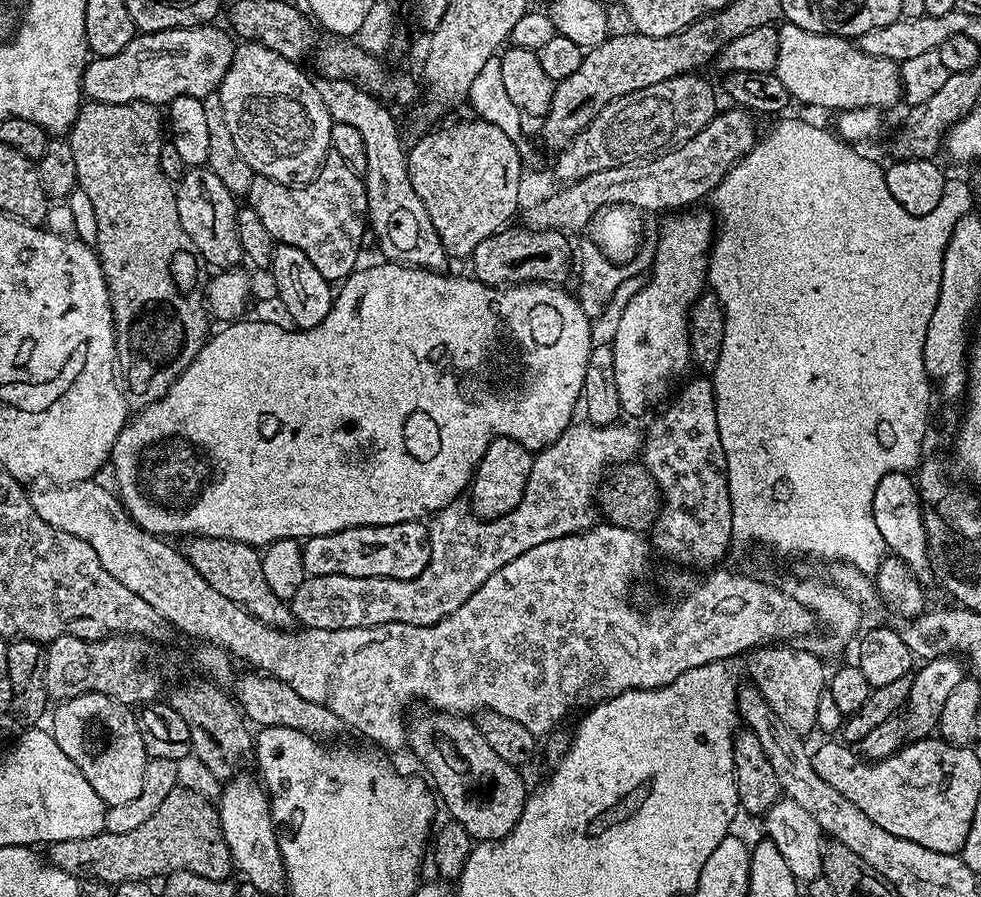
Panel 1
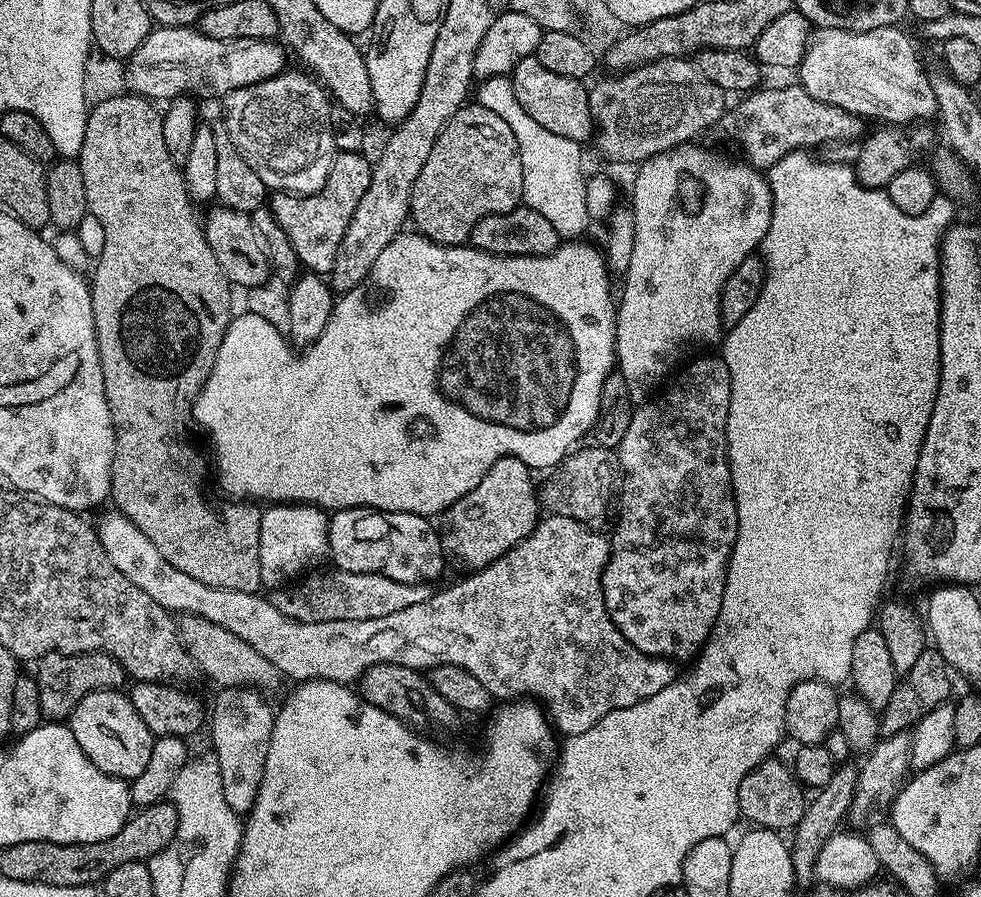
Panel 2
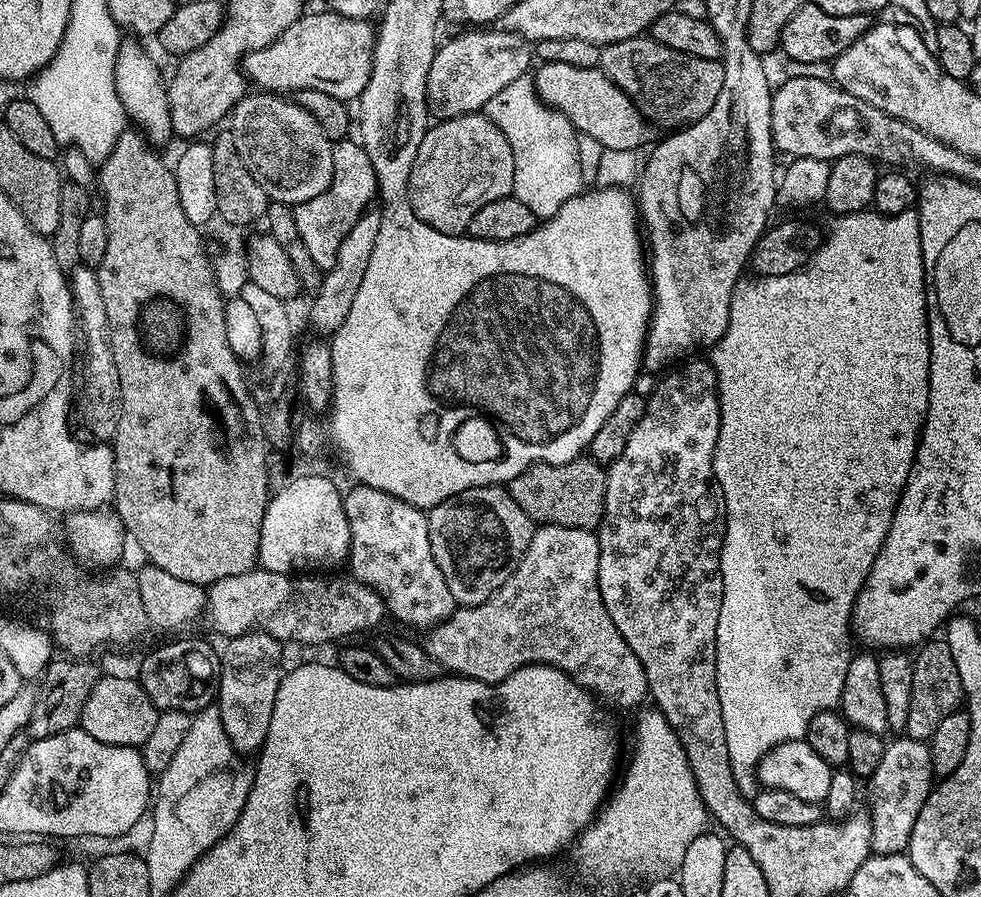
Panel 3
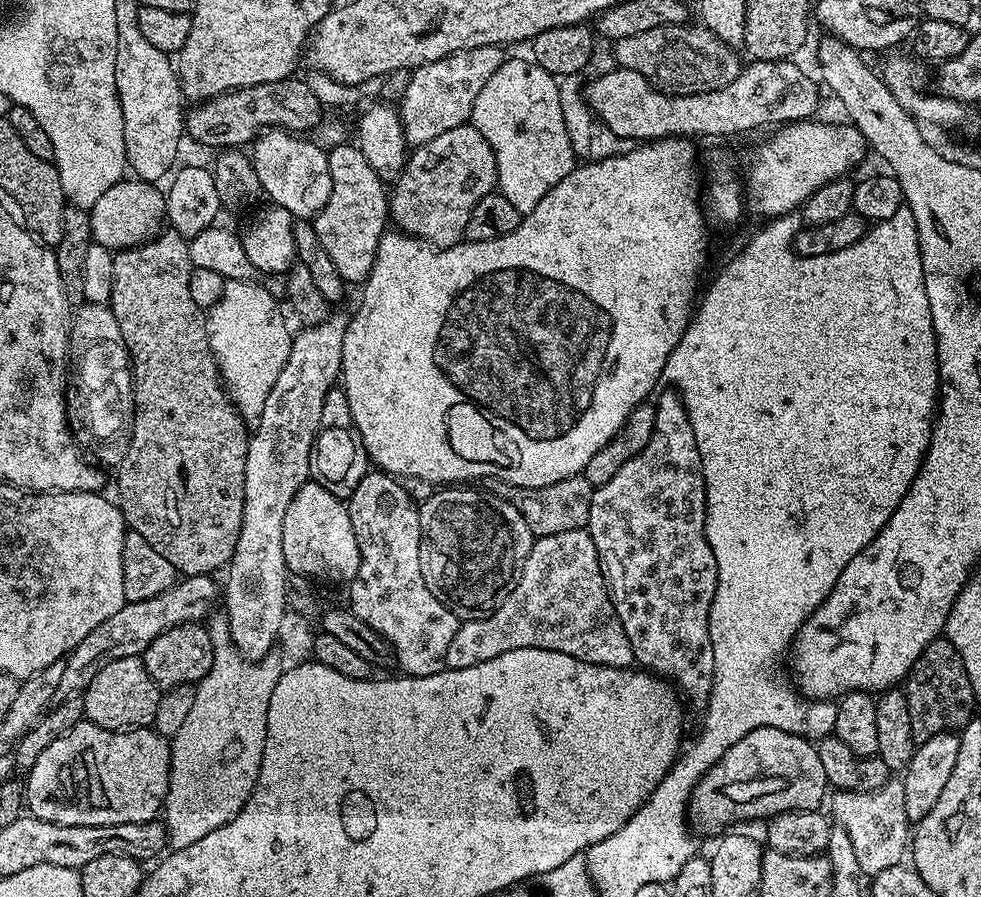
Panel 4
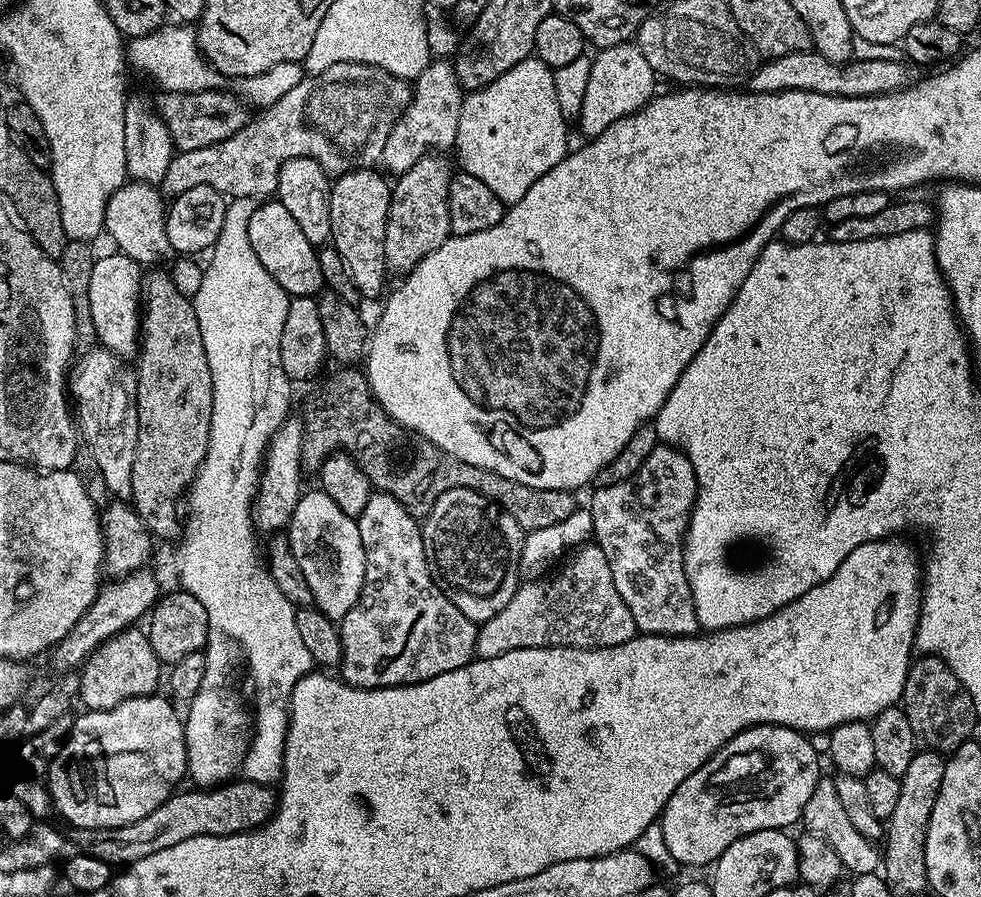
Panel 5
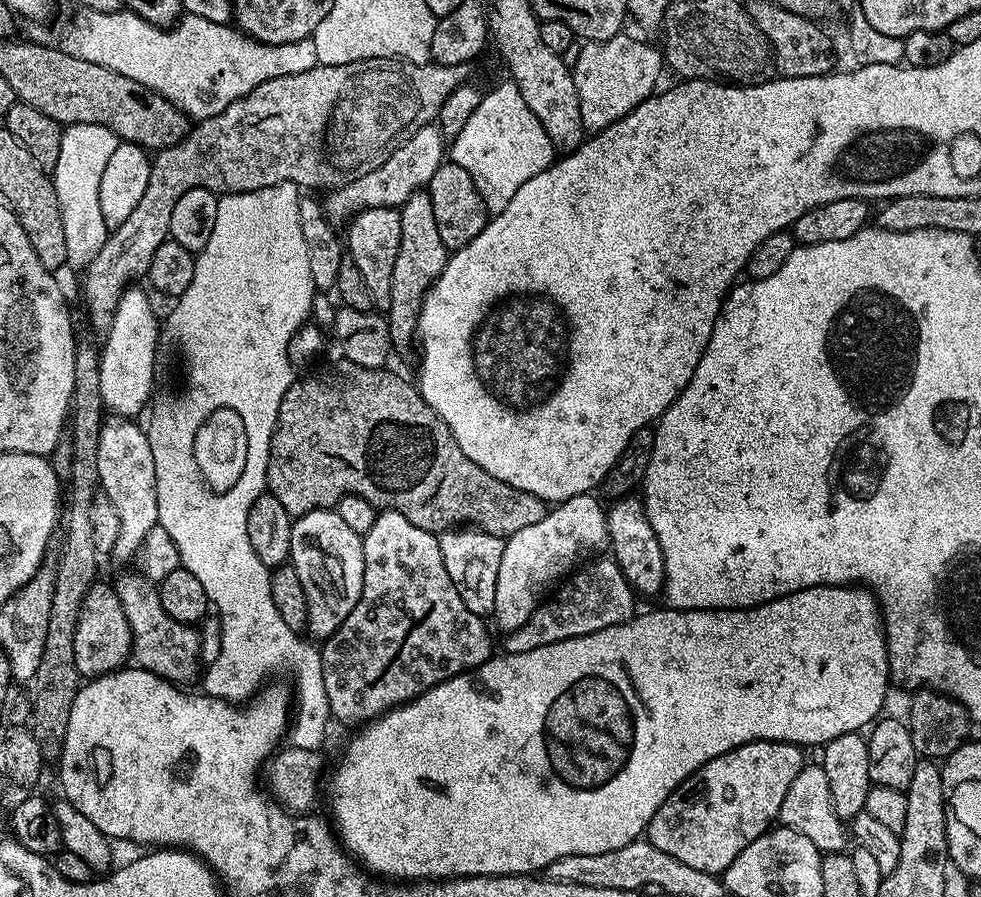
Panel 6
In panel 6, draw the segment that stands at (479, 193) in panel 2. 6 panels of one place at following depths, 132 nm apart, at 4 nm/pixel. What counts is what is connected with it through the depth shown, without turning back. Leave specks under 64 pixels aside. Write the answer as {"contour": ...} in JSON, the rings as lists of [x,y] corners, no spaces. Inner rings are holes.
{"contour":[[[427,191],[415,192],[399,209],[402,242],[398,245],[398,259],[394,262],[394,274],[390,281],[390,310],[386,313],[392,347],[396,350],[410,347],[417,339],[424,299],[432,288],[432,283],[442,274],[450,255],[450,249],[438,235],[438,226],[434,222],[434,206],[430,206]]]}

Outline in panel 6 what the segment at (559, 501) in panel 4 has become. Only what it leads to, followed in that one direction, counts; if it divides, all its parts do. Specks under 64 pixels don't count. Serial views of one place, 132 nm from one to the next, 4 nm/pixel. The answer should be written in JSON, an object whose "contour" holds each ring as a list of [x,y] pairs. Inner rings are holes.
{"contour":[[[343,358],[337,359],[337,361],[333,368],[324,368],[321,372],[312,372],[309,376],[302,377],[301,380],[300,377],[293,379],[291,386],[282,398],[282,406],[278,410],[276,429],[272,435],[272,445],[270,446],[266,488],[271,496],[278,498],[278,502],[282,502],[282,506],[286,506],[286,510],[291,516],[294,518],[305,516],[314,510],[322,510],[323,508],[335,509],[342,497],[357,496],[358,498],[366,498],[366,502],[373,504],[377,510],[402,514],[402,518],[414,522],[414,526],[437,534],[447,532],[453,525],[475,526],[481,532],[489,532],[495,536],[507,538],[518,534],[518,530],[546,518],[549,510],[546,501],[526,490],[518,490],[514,486],[494,478],[494,474],[486,474],[486,470],[482,470],[482,466],[478,466],[478,462],[470,462],[470,458],[466,458],[466,454],[462,454],[462,446],[458,446],[450,426],[446,426],[446,422],[442,422],[440,415],[421,398],[419,387],[413,381],[411,384],[410,381],[403,380],[398,373],[388,372],[387,367],[367,368]]]}

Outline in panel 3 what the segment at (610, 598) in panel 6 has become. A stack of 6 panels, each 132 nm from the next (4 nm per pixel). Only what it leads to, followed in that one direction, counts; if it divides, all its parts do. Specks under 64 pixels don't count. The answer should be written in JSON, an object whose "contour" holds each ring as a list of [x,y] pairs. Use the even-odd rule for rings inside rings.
{"contour":[[[545,524],[537,527],[530,538],[530,546],[526,554],[518,562],[514,574],[506,578],[506,582],[498,591],[486,602],[481,604],[469,604],[457,607],[456,611],[451,612],[441,624],[435,624],[433,628],[427,629],[426,647],[431,656],[437,660],[444,670],[451,670],[457,676],[468,676],[471,680],[481,680],[487,684],[497,684],[502,682],[514,670],[518,670],[527,664],[549,664],[558,670],[562,670],[574,681],[575,684],[582,685],[588,692],[596,697],[597,701],[613,704],[616,708],[632,708],[635,704],[640,704],[648,696],[648,683],[646,682],[646,670],[642,670],[642,662],[638,662],[638,654],[626,646],[626,638],[618,634],[618,626],[614,626],[614,618],[606,610],[602,602],[602,594],[598,586],[598,558],[600,557],[600,537],[595,531],[586,528],[567,528],[566,526],[554,526]]]}

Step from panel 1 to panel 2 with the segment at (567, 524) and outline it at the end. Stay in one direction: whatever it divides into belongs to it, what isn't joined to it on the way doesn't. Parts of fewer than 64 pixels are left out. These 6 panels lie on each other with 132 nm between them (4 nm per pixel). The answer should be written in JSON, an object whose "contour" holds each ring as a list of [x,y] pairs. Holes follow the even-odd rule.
{"contour":[[[331,571],[324,572],[321,576],[309,575],[304,578],[309,580],[301,579],[296,582],[301,584],[294,585],[289,592],[277,591],[274,596],[276,608],[298,622],[365,620],[386,618],[386,614],[395,614],[397,610],[406,610],[408,606],[418,606],[418,602],[426,602],[430,595],[429,585],[426,584],[394,582],[378,574]]]}

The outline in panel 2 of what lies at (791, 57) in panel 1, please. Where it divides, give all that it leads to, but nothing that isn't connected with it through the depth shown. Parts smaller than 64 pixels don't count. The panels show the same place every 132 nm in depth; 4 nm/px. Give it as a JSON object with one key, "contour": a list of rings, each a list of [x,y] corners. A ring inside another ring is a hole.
{"contour":[[[893,26],[851,32],[837,28],[821,28],[808,41],[808,49],[798,69],[799,87],[805,88],[818,102],[826,102],[846,110],[850,114],[869,121],[882,120],[888,126],[908,126],[913,122],[928,122],[937,115],[934,90],[931,89],[929,73],[924,73],[920,56],[912,40],[903,32],[903,27]]]}

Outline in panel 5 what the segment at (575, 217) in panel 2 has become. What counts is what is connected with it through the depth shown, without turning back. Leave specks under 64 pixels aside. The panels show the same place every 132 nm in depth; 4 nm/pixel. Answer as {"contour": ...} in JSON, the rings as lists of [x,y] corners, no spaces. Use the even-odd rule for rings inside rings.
{"contour":[[[533,54],[518,62],[518,66],[506,70],[502,78],[494,78],[490,86],[465,95],[462,114],[458,118],[454,152],[460,155],[459,167],[486,182],[486,186],[490,186],[490,190],[494,190],[494,194],[498,194],[500,201],[507,206],[516,204],[518,198],[524,197],[526,190],[546,174],[546,170],[554,170],[554,166],[568,155],[568,128],[569,121],[564,119],[555,96],[553,69],[547,68]]]}

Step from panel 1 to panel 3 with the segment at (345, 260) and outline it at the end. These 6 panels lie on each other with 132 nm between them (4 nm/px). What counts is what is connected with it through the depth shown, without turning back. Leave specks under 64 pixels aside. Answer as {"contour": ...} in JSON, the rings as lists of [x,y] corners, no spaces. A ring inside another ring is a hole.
{"contour":[[[345,138],[332,146],[332,181],[322,194],[310,198],[306,202],[295,205],[292,213],[298,225],[298,234],[306,245],[306,250],[314,257],[314,262],[324,272],[328,272],[338,262],[338,248],[342,240],[358,222],[360,215],[369,211],[371,200],[378,196],[374,162],[370,162],[370,154],[355,139]]]}

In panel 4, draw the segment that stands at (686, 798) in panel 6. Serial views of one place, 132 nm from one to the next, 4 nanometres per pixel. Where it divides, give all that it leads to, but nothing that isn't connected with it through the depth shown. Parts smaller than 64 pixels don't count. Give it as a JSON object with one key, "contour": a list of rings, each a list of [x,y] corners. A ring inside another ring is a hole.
{"contour":[[[783,728],[750,730],[750,734],[746,734],[746,738],[738,738],[738,742],[734,742],[734,746],[719,753],[712,768],[698,781],[688,800],[687,823],[693,833],[701,832],[704,836],[716,838],[725,830],[739,825],[736,824],[739,820],[764,822],[771,817],[787,812],[789,808],[819,809],[821,807],[820,784],[822,785],[822,773],[816,753],[816,744],[811,739],[795,736]]]}

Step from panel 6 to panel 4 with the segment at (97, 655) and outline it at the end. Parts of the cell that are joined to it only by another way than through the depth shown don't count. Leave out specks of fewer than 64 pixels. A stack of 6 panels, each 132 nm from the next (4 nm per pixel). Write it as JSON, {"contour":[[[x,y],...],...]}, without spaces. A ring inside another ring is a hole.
{"contour":[[[127,656],[112,660],[94,674],[84,691],[84,720],[89,725],[105,728],[109,734],[115,734],[133,728],[146,728],[155,722],[162,689],[148,676],[143,659]]]}

